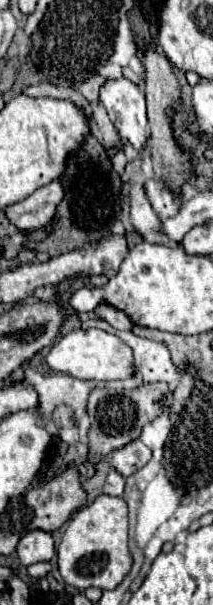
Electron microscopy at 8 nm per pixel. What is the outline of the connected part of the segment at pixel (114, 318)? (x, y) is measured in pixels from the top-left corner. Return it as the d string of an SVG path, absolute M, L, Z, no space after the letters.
M100 305L100 309L96 309L96 315L106 319L114 329L132 329L134 327L134 323L128 319L126 313L122 313L120 309L110 307L110 305Z

